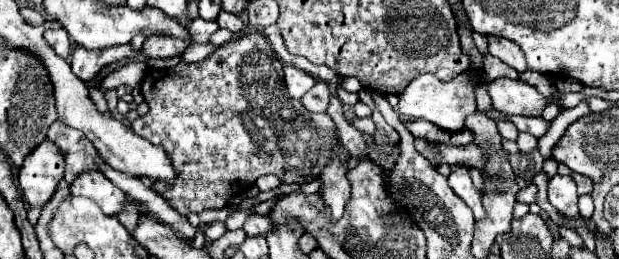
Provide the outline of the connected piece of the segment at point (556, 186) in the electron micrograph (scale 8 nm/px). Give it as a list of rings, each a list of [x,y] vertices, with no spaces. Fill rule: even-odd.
[[[555,175],[549,179],[549,203],[567,219],[579,219],[577,187],[573,179]]]

